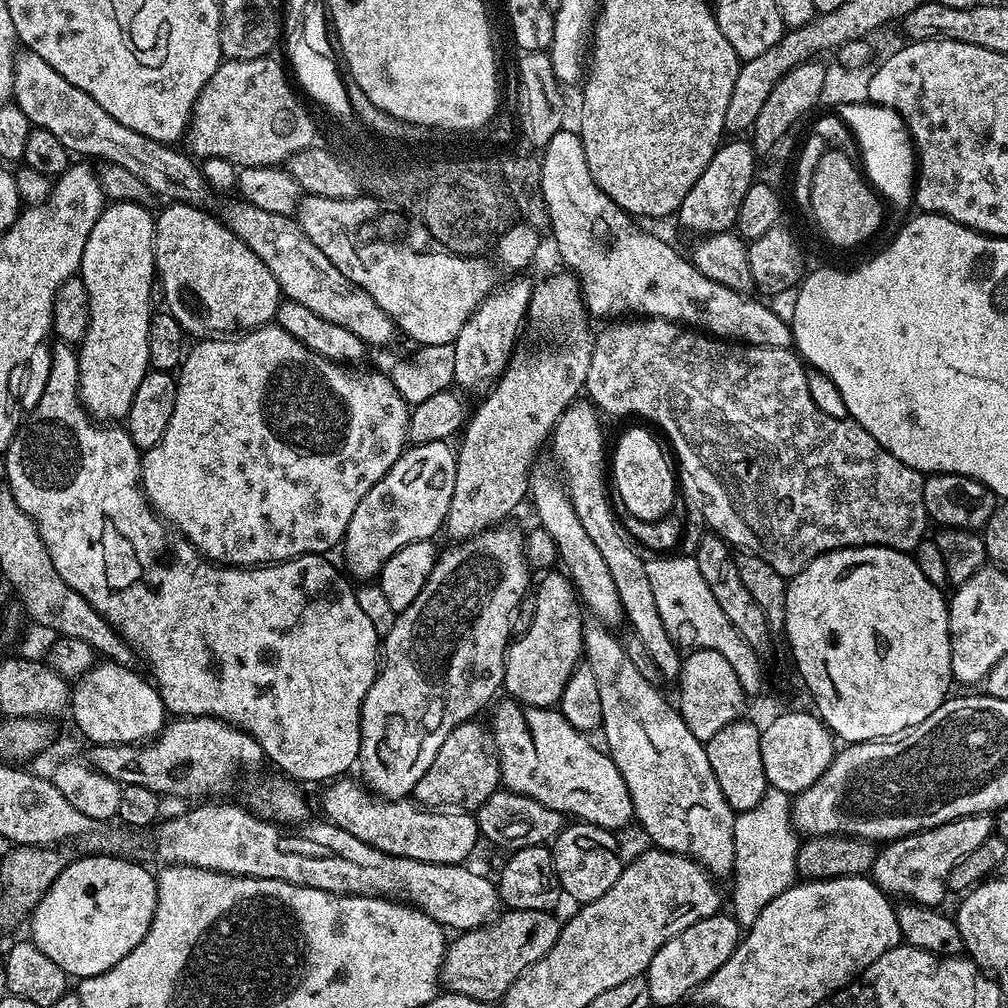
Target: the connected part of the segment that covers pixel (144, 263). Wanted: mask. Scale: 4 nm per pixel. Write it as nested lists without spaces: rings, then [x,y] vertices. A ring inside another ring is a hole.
[[[129,200],[109,203],[98,222],[94,222],[94,230],[90,230],[90,238],[86,238],[86,246],[82,250],[78,276],[86,286],[90,320],[88,332],[78,345],[80,402],[97,422],[123,421],[130,410],[130,402],[134,402],[138,382],[142,382],[144,375],[150,371],[148,335],[154,311],[152,288],[154,292],[156,259],[152,253],[152,239],[156,233],[156,222],[153,213],[148,213],[148,210],[145,205]]]

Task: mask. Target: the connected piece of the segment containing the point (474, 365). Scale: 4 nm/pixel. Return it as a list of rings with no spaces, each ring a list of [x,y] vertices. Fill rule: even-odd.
[[[524,274],[517,276],[520,277],[509,284],[501,283],[493,288],[492,293],[474,310],[474,314],[466,318],[466,326],[458,330],[454,341],[455,365],[450,370],[450,376],[464,388],[487,389],[499,380],[513,357],[512,347],[520,336],[520,327],[525,327],[534,287],[533,281],[528,281]]]

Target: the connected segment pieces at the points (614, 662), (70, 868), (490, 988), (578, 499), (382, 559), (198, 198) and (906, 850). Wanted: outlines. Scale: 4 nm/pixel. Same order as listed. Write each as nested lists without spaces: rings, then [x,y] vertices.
[[[599,622],[585,623],[583,659],[590,670],[594,670],[594,679],[598,681],[598,695],[602,702],[600,728],[604,732],[603,743],[614,766],[618,766],[618,774],[622,774],[626,788],[630,790],[635,819],[638,824],[640,820],[645,834],[652,839],[651,843],[655,847],[689,856],[712,873],[713,877],[731,877],[734,866],[734,826],[738,822],[738,816],[726,802],[718,786],[718,778],[714,778],[714,770],[710,770],[704,744],[694,738],[694,734],[690,734],[679,711],[673,705],[671,708],[660,697],[661,689],[634,670],[621,637],[616,637],[612,632],[615,631],[611,627]]]
[[[95,854],[82,856],[84,857],[81,860],[80,857],[73,859],[72,863],[66,866],[66,870],[62,870],[62,874],[58,874],[58,878],[54,878],[50,890],[46,890],[44,897],[37,901],[30,912],[30,920],[32,916],[32,933],[30,933],[32,943],[36,944],[38,950],[42,950],[42,954],[46,954],[46,958],[52,959],[70,978],[97,976],[118,966],[118,962],[122,962],[122,958],[126,958],[126,954],[130,954],[130,950],[134,950],[134,946],[138,946],[138,942],[142,942],[142,938],[146,938],[146,930],[150,930],[150,922],[156,913],[156,877],[151,871],[148,873],[142,865],[136,864],[140,862],[119,856],[97,856]]]
[[[542,910],[505,913],[505,916],[497,915],[483,928],[459,933],[457,940],[447,945],[438,977],[444,992],[457,992],[475,1000],[499,1001],[514,981],[558,942],[562,920],[556,914]]]
[[[577,399],[556,423],[550,437],[550,446],[552,444],[552,452],[557,460],[555,463],[574,506],[574,514],[578,514],[578,522],[582,522],[594,546],[598,546],[606,567],[610,569],[610,578],[614,578],[614,587],[618,590],[626,622],[630,624],[628,626],[645,642],[646,649],[654,658],[663,679],[668,682],[675,681],[680,674],[682,652],[666,630],[662,614],[658,614],[658,602],[654,602],[654,586],[650,586],[650,574],[646,574],[645,557],[639,556],[641,553],[626,535],[618,519],[618,512],[616,516],[615,510],[612,509],[613,497],[610,495],[610,480],[606,475],[604,432],[600,429],[599,418],[601,419],[597,409],[587,399]]]
[[[448,440],[405,447],[403,454],[394,462],[394,466],[390,466],[388,473],[368,491],[366,498],[358,502],[358,510],[354,510],[354,518],[350,518],[342,541],[344,560],[349,568],[347,571],[360,580],[368,580],[371,576],[372,579],[379,577],[380,571],[384,569],[384,563],[394,554],[398,554],[402,546],[419,540],[432,540],[435,532],[439,533],[444,527],[444,519],[450,510],[450,498],[454,494],[455,477],[456,454]]]
[[[27,50],[17,51],[16,60],[12,64],[12,95],[15,104],[22,110],[22,114],[26,114],[28,123],[42,130],[50,130],[50,134],[54,134],[54,138],[58,138],[58,142],[62,142],[62,146],[69,154],[76,155],[77,152],[80,155],[77,157],[80,158],[93,156],[96,162],[126,166],[126,170],[130,170],[130,174],[134,174],[134,178],[146,182],[153,197],[165,196],[165,201],[168,202],[183,202],[197,206],[205,203],[203,200],[208,196],[209,181],[206,179],[201,165],[187,151],[179,152],[179,147],[159,144],[138,134],[136,130],[122,126],[122,122],[110,118],[110,114],[106,114],[106,110],[102,110],[102,106],[98,106],[98,102],[94,102],[94,98],[90,98],[88,94],[78,90],[78,86],[66,82],[66,78],[62,78],[62,74],[58,74],[58,70],[54,70],[48,62],[42,62],[42,58],[38,58],[38,54]]]
[[[979,812],[951,820],[942,826],[928,828],[924,832],[900,836],[897,840],[885,843],[877,853],[876,861],[872,863],[871,879],[889,897],[901,896],[901,901],[914,904],[943,905],[944,896],[949,895],[950,870],[954,870],[954,866],[958,866],[966,854],[971,854],[975,848],[982,846],[982,842],[986,842],[986,838],[993,834],[993,817],[989,813]]]

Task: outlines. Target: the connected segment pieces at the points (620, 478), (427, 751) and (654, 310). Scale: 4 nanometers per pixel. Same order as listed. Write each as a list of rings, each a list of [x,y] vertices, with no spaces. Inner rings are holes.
[[[628,428],[625,430],[624,433],[620,436],[620,441],[616,444],[616,449],[611,449],[610,452],[610,480],[611,483],[614,485],[614,492],[615,495],[618,497],[620,495],[620,500],[622,503],[624,503],[624,506],[622,506],[624,512],[629,512],[630,514],[634,514],[634,518],[642,518],[643,520],[657,520],[658,518],[662,518],[663,516],[669,515],[673,511],[672,503],[676,500],[676,492],[678,496],[678,480],[677,477],[674,475],[674,468],[672,465],[672,468],[670,465],[668,465],[668,460],[666,457],[664,457],[664,452],[662,449],[660,449],[660,444],[658,441],[655,440],[654,437],[651,436],[650,433],[647,432],[644,428]]]
[[[504,522],[487,528],[471,540],[453,543],[453,548],[445,552],[443,549],[430,570],[430,578],[426,578],[426,586],[422,586],[422,594],[418,594],[406,610],[399,612],[393,629],[383,637],[382,663],[376,681],[360,703],[358,772],[361,772],[363,783],[385,800],[411,797],[422,774],[430,770],[430,762],[434,762],[438,750],[442,750],[446,734],[450,734],[454,726],[479,717],[479,712],[497,699],[496,691],[501,691],[504,658],[513,635],[512,619],[524,596],[530,592],[525,533],[510,525]]]
[[[561,130],[555,132],[550,138],[550,142],[544,145],[542,155],[544,157],[538,160],[540,166],[540,189],[542,190],[542,198],[546,202],[546,210],[550,214],[550,236],[556,239],[556,248],[560,251],[560,256],[564,259],[564,264],[569,273],[575,276],[580,282],[580,291],[582,299],[587,311],[593,317],[596,316],[612,316],[608,318],[655,318],[658,320],[674,320],[685,326],[695,326],[697,329],[703,330],[705,333],[711,334],[716,338],[723,338],[729,342],[739,342],[742,344],[753,344],[754,346],[770,346],[771,348],[786,348],[792,344],[792,326],[786,322],[782,322],[782,318],[778,318],[778,314],[774,314],[774,310],[763,299],[751,300],[751,295],[735,292],[726,286],[722,286],[718,282],[714,282],[710,278],[706,278],[706,274],[702,274],[694,265],[687,255],[679,256],[670,245],[664,240],[659,240],[656,236],[651,236],[648,232],[643,232],[639,228],[637,221],[629,216],[627,212],[623,212],[607,194],[598,186],[598,182],[594,182],[594,178],[590,174],[590,166],[586,166],[586,150],[580,141],[579,131]]]

